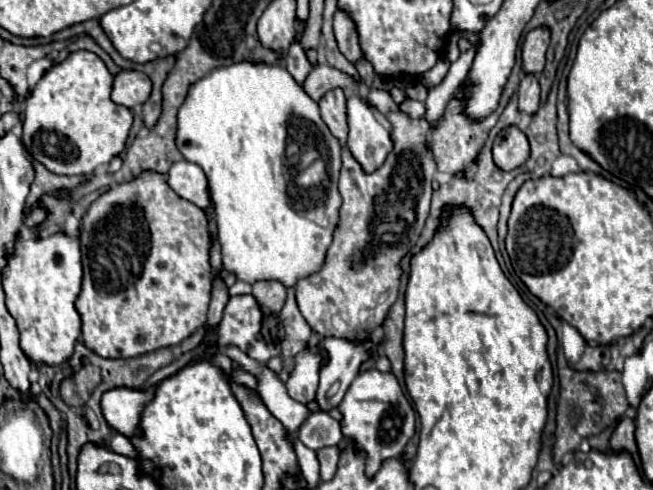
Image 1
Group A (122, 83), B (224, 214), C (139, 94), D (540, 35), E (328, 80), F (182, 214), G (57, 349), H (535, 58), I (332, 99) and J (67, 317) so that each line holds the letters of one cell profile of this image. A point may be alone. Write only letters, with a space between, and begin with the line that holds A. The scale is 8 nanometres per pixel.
A C
B
D H
E
F
G J
I

